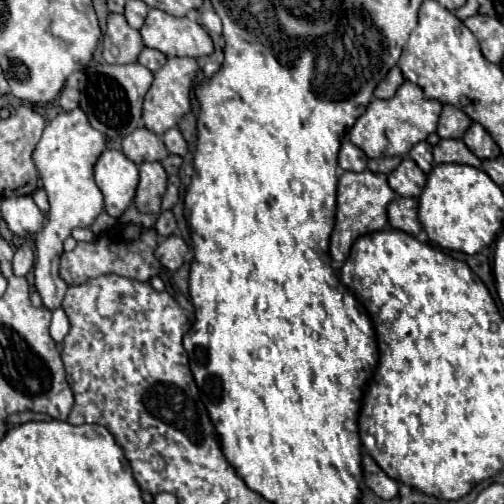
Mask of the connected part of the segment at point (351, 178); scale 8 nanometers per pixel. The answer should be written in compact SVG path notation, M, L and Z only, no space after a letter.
M344 171L338 179L338 209L336 209L336 225L330 239L330 255L336 261L346 261L350 247L356 237L382 231L388 225L386 207L394 199L394 191L388 187L388 177L384 173L372 171Z

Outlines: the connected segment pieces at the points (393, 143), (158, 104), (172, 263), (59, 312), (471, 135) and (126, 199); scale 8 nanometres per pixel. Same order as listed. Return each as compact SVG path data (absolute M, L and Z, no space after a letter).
M404 81L392 99L374 99L370 101L366 113L350 129L350 141L358 145L370 159L376 155L406 155L412 145L424 141L430 133L436 131L442 103L436 99L426 99L422 89L416 83Z
M170 57L166 61L166 65L154 73L154 83L152 83L152 87L144 99L142 121L144 121L146 129L150 129L158 137L162 137L168 129L172 129L180 123L180 119L190 111L190 89L192 89L192 81L194 81L198 71L200 71L200 67L198 67L196 59L192 59L192 57Z
M170 235L170 237L166 237L166 239L162 239L162 241L158 243L158 247L156 247L156 257L158 257L158 261L160 261L166 269L176 271L178 267L182 267L186 251L188 251L186 241L184 241L182 237L178 237L178 235Z
M58 307L58 309L52 313L50 335L52 335L52 339L54 339L56 343L60 343L60 341L66 337L66 333L68 333L68 331L70 331L70 323L68 323L68 317L66 317L64 309L62 309L62 307Z
M472 123L472 127L466 131L462 141L468 145L468 149L478 159L494 159L500 155L500 147L496 145L496 141L490 137L490 133L480 123Z
M106 149L94 165L96 185L104 195L104 211L120 219L120 215L134 201L138 187L138 167L116 149Z

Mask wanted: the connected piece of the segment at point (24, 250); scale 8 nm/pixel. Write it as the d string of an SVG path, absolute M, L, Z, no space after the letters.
M22 245L16 249L14 253L14 261L12 261L12 267L14 267L14 273L16 275L26 275L34 265L34 251L28 247L28 245Z

